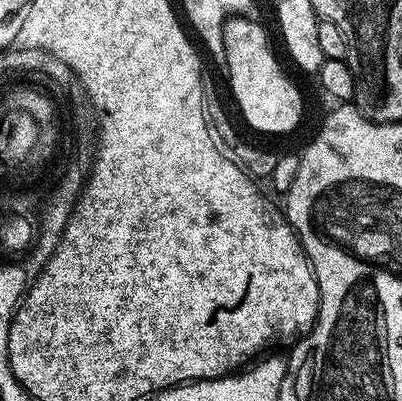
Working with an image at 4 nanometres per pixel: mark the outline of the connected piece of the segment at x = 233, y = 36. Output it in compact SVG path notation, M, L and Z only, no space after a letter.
M249 16L230 18L225 23L223 32L223 48L225 49L224 69L229 69L229 86L233 89L233 98L245 117L245 122L253 130L261 134L289 134L301 122L301 94L297 86L285 75L273 46L269 43L269 34Z

